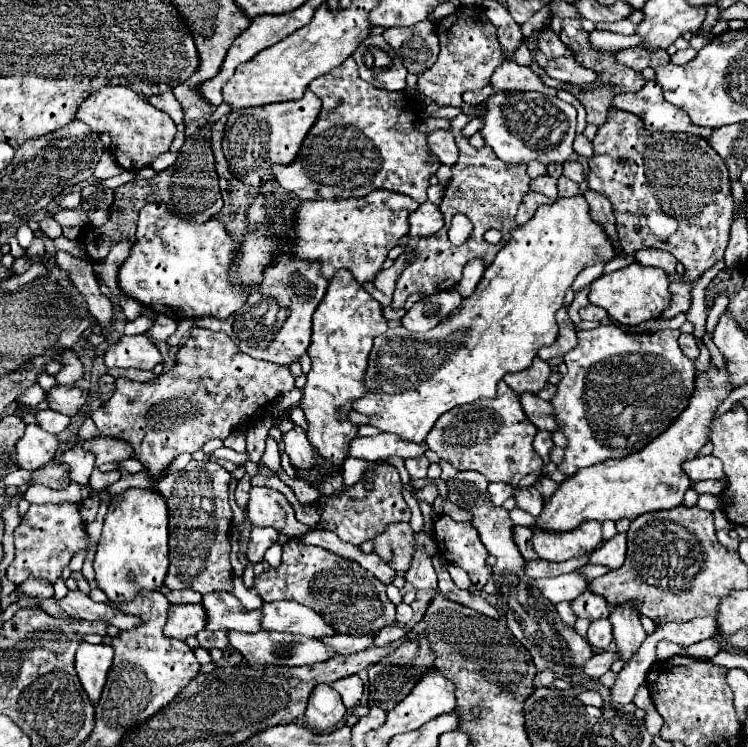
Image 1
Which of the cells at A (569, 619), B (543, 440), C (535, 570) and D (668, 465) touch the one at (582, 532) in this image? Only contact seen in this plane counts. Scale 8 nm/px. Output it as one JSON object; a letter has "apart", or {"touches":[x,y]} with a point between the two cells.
{"A":"apart","B":"apart","C":{"touches":[561,561]},"D":{"touches":[570,530]}}

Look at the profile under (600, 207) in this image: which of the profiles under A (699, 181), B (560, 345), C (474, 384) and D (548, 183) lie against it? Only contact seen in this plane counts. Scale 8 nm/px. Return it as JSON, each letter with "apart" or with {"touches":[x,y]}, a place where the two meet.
{"A":{"touches":[611,208]},"B":"apart","C":{"touches":[598,220]},"D":"apart"}

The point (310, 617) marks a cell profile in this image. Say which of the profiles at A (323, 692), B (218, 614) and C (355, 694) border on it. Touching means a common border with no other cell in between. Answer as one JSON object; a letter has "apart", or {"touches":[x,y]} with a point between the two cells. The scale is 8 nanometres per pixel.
{"A":"apart","B":{"touches":[260,619]},"C":"apart"}

